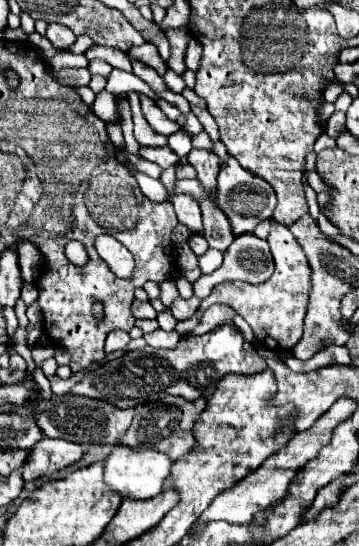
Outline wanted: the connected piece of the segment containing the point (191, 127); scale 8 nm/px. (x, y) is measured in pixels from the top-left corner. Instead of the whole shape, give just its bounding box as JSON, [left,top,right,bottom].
[177,112,203,136]

